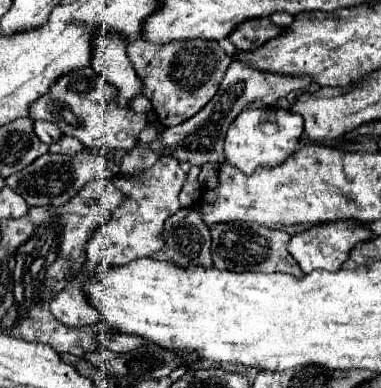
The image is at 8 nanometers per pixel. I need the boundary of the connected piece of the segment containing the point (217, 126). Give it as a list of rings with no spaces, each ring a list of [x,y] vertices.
[[[234,59],[226,71],[226,77],[222,85],[218,87],[218,93],[198,115],[190,117],[186,123],[176,125],[176,127],[166,127],[156,141],[148,143],[152,151],[158,151],[158,155],[172,155],[178,161],[188,161],[190,165],[204,165],[204,163],[220,163],[224,159],[224,137],[230,127],[230,123],[236,119],[236,115],[246,109],[246,107],[268,107],[276,105],[278,99],[288,97],[292,91],[306,89],[310,87],[310,77],[300,75],[276,75],[276,73],[266,73],[254,69],[250,63]]]

